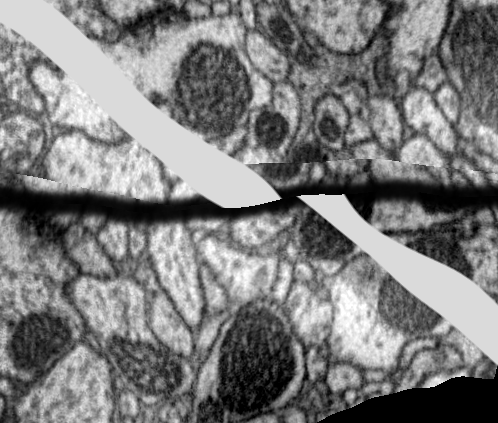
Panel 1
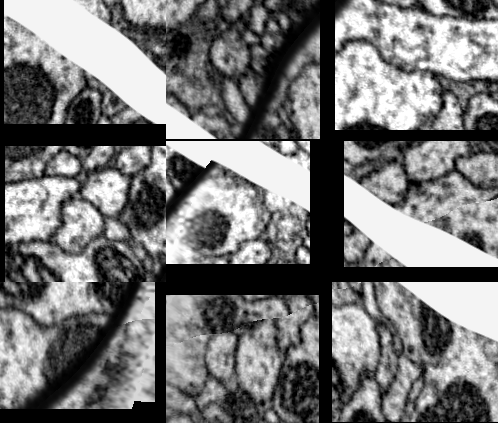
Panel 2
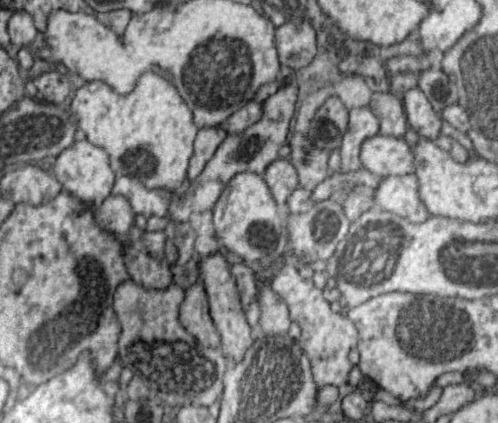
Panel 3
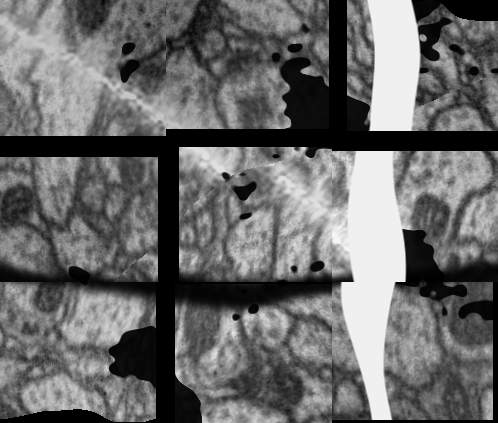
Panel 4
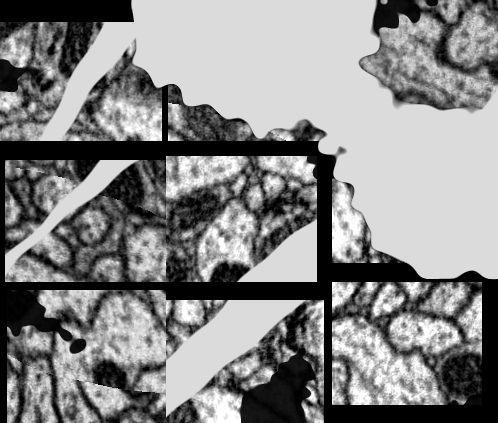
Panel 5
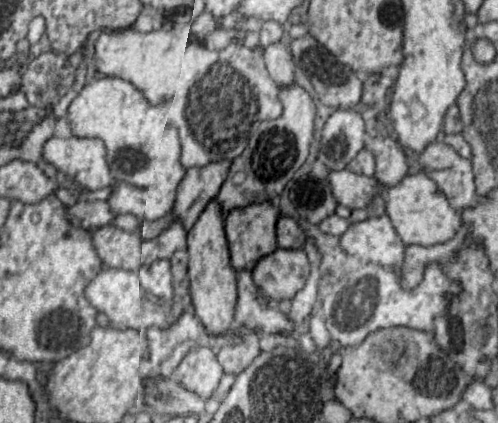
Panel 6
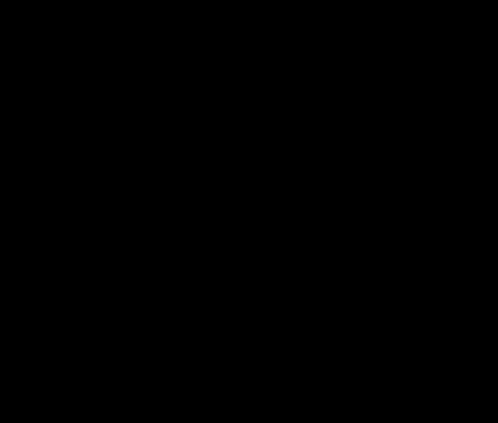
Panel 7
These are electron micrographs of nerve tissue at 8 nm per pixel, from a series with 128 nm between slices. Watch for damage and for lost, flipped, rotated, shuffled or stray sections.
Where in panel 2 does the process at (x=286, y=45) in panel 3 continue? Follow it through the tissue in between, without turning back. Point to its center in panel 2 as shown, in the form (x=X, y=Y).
(x=228, y=57)

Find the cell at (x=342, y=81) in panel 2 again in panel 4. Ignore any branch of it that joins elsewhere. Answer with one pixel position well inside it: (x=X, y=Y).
(x=447, y=167)

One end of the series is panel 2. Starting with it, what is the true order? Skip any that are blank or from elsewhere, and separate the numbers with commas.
2, 3, 1, 6, 5, 4

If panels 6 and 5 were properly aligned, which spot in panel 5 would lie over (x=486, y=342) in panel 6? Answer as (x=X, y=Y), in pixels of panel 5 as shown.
(x=42, y=45)

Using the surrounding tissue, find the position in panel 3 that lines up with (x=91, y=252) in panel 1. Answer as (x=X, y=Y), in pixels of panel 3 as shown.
(x=131, y=252)

